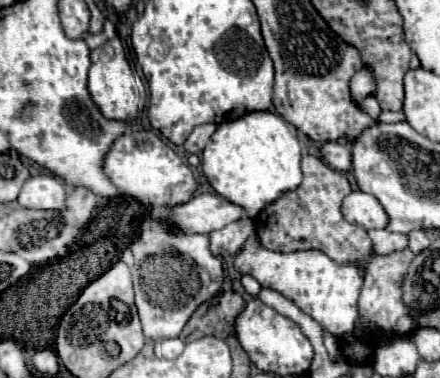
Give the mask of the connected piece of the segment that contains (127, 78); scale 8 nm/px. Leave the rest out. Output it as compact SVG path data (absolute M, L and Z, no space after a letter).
M119 37L105 41L101 47L91 51L91 69L89 69L89 91L95 101L95 105L101 109L101 113L107 119L117 121L131 121L139 113L139 105L145 103L145 93L137 87L137 79L133 75L133 69L125 57L123 45Z

